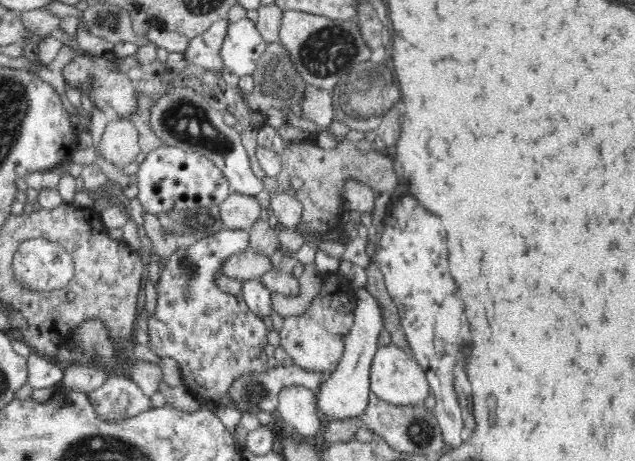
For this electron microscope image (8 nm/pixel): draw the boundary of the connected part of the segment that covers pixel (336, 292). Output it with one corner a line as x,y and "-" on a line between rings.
326,272
320,275
322,275
321,291
301,315
284,317
279,335
281,345
291,356
293,364
306,371
331,373
338,368
344,352
342,335
348,334
354,324
357,295
356,290
340,273

